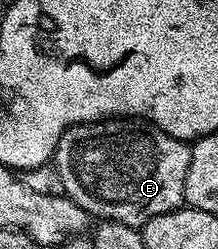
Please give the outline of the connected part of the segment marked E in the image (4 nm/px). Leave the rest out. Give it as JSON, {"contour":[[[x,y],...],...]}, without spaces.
{"contour":[[[100,119],[97,123],[79,123],[59,138],[53,156],[53,168],[59,174],[62,194],[73,200],[88,216],[99,221],[121,221],[121,225],[141,229],[153,217],[161,217],[161,213],[176,211],[184,206],[185,173],[189,169],[191,149],[190,142],[165,133],[157,124],[145,119]]]}

